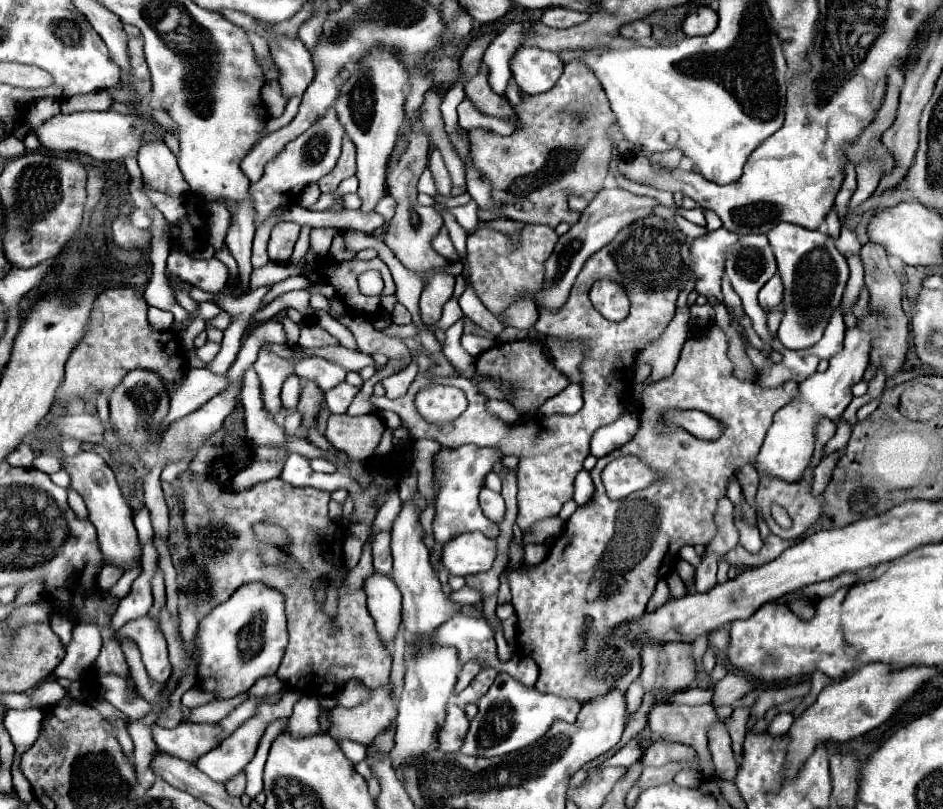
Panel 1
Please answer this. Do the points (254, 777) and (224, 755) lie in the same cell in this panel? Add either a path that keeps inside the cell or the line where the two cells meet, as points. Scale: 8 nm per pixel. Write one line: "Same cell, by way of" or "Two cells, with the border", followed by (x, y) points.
Two cells, with the border (245, 770), (245, 766), (253, 759), (259, 745), (259, 740), (263, 737), (267, 726), (275, 720), (285, 719)

